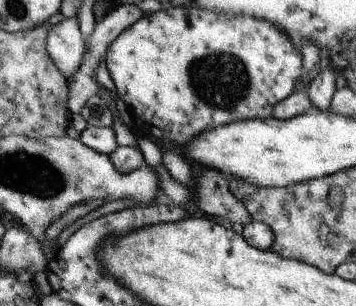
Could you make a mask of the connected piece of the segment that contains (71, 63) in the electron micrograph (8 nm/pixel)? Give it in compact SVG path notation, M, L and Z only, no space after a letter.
M64 17L57 24L51 25L47 32L46 52L66 82L76 72L84 47L85 40L78 29L76 17Z

